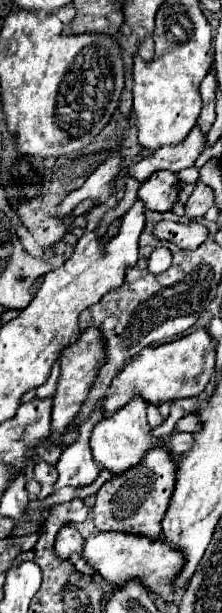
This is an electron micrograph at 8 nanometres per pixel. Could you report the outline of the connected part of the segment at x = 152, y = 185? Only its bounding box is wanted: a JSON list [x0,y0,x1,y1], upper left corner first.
[138,172,180,212]

